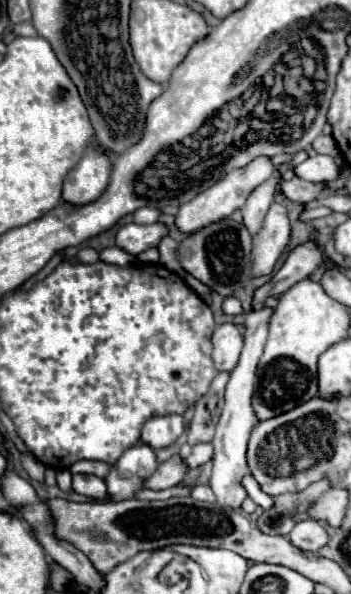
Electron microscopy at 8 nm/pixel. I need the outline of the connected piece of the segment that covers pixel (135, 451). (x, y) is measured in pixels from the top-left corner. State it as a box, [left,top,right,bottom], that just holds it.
[105,440,155,500]

